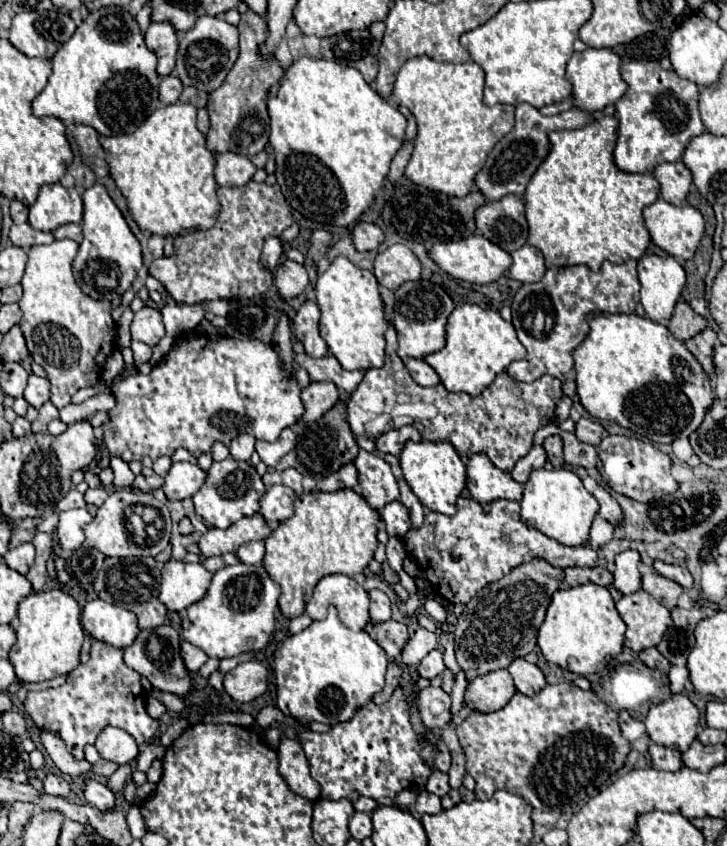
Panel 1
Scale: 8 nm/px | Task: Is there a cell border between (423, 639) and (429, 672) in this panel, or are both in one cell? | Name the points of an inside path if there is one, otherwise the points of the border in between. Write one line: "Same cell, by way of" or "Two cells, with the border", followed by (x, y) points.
Two cells, with the border (415, 669), (417, 665), (432, 650), (440, 648)

